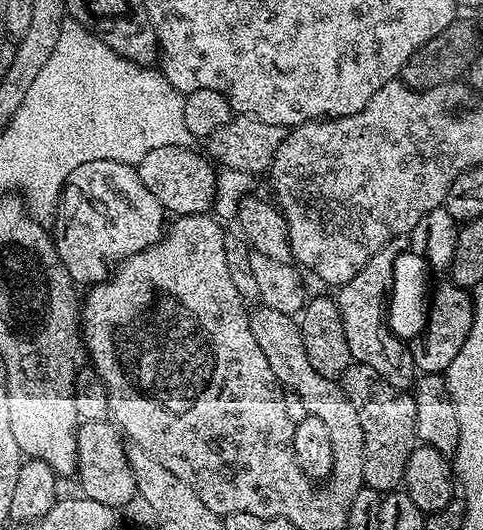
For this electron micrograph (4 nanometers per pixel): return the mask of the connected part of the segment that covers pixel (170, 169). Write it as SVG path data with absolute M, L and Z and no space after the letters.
M157 147L145 155L138 163L139 178L145 187L149 187L149 192L157 198L157 203L163 205L168 214L175 217L184 217L185 215L197 215L198 213L208 212L215 203L215 174L216 166L202 152L194 153L194 148L188 147Z

